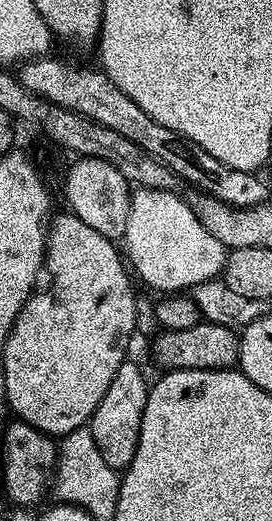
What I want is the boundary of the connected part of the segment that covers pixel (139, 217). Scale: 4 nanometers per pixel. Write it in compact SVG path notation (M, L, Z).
M137 187L132 192L131 215L123 240L125 253L131 258L137 253L137 271L157 293L181 293L208 279L216 279L225 266L227 249L203 227L184 198L177 191L160 191Z

